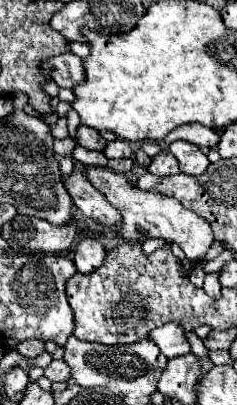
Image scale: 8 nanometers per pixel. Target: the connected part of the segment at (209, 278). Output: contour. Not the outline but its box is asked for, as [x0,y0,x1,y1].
[203,272,221,298]

